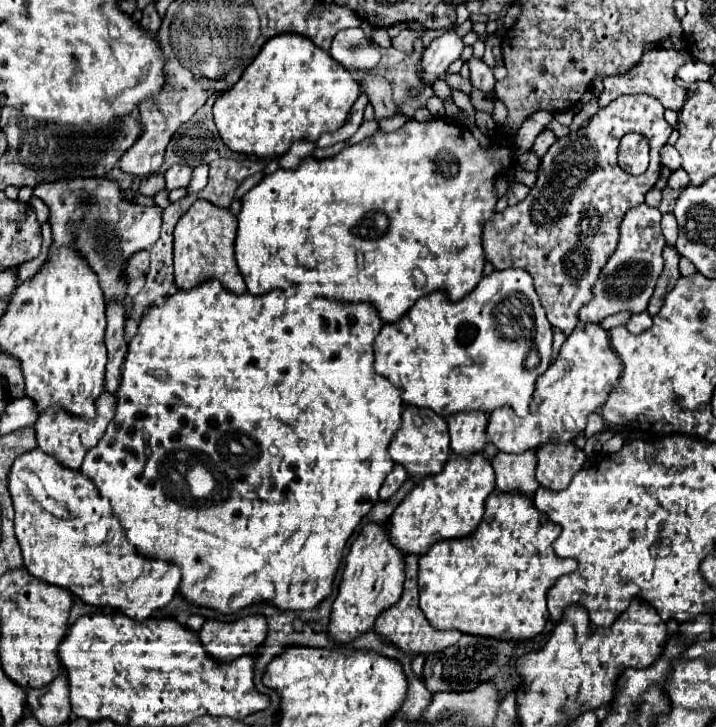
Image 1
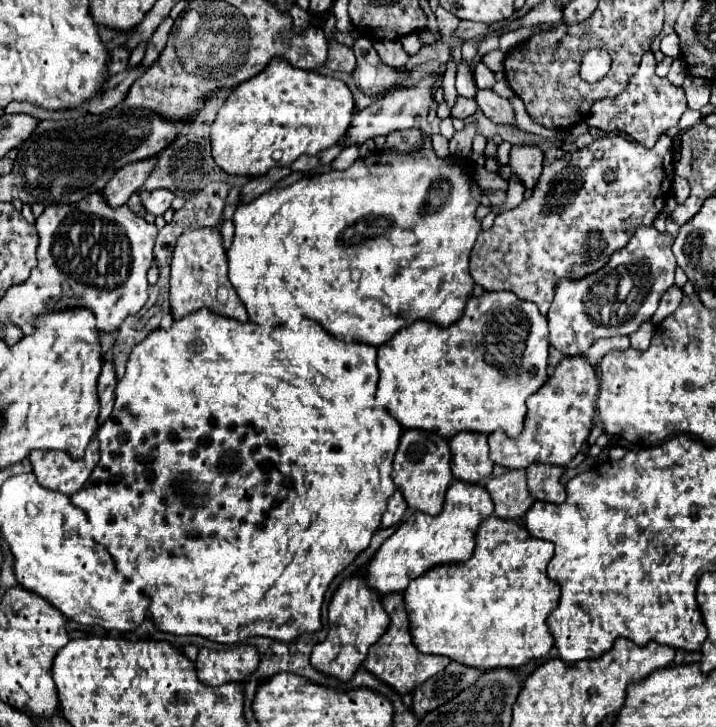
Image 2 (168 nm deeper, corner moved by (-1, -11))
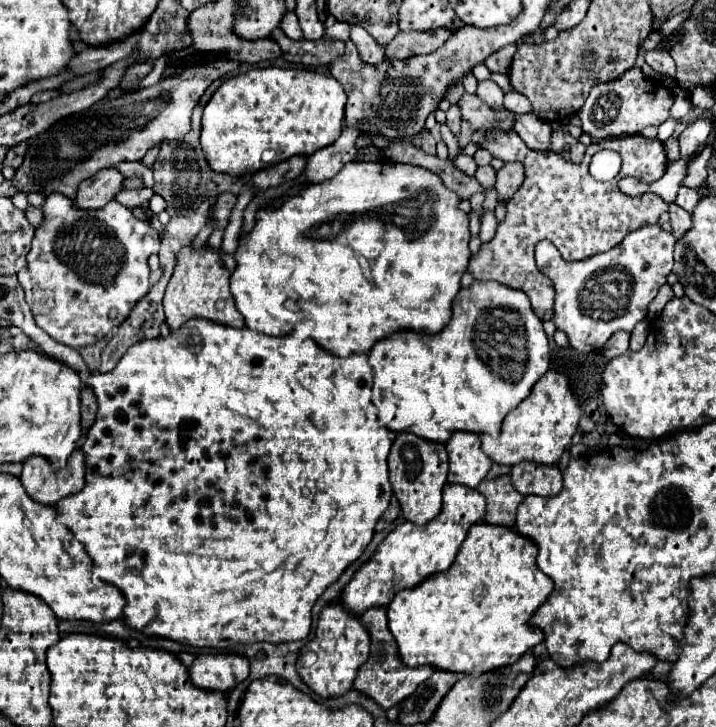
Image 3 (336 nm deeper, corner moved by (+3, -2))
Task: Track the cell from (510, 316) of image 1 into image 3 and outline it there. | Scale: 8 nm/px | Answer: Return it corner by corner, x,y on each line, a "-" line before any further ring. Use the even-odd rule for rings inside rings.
474,282
468,288
462,288
456,298
454,298
454,314
452,320
448,322
448,326
438,332
438,334
418,334
418,332
394,332
388,338
380,340
374,344
374,348
368,354
368,362
372,366
374,372
374,386
372,386
372,402
378,408
378,418
382,422
384,428
392,430
392,432
412,432
428,442
446,442
454,432
476,432
476,434
490,434
490,436
498,436
500,428
502,428
502,420
506,418
506,414
516,408
524,398
528,398
532,386
540,380
540,376
548,370
550,366
550,348
548,348
548,338
546,332
542,328
542,320
534,314
528,296
522,294
520,290
512,290
506,288
498,282

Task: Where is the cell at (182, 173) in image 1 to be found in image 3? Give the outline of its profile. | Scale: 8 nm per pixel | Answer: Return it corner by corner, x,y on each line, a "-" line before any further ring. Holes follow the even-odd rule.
140,188
140,190
120,190
120,192
116,194
114,200
118,200
118,202
120,202
122,206
126,206
126,208
136,208
136,206
148,202
148,200
152,198
152,194
154,194
154,190
150,190
150,188

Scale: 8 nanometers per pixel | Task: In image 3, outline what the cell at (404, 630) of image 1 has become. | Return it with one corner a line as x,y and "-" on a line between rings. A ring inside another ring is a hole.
370,608
364,616
360,616
362,626
368,630
370,634
370,658
368,662
358,670
358,676
354,680
354,690
366,694
368,698
372,698
380,708
388,710
396,704
400,704
404,698
408,698
416,686
420,686
424,680
428,680
432,676
432,668
430,666
418,666
418,668
408,668
400,662
398,652
396,652
396,642
394,636
388,630
388,620
386,620
386,610
384,608

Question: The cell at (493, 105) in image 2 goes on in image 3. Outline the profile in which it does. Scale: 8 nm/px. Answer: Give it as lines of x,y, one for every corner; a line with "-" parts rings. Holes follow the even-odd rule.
526,114
526,116
516,116
516,134
524,140
524,144
530,150
536,152
552,152
550,148
550,124
540,120
534,114

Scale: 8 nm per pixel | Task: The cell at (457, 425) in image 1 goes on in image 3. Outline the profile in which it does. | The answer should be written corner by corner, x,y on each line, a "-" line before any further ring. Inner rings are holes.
454,432
446,442
450,458
450,484
464,484
476,488
488,474
492,460
480,448
480,436
472,432

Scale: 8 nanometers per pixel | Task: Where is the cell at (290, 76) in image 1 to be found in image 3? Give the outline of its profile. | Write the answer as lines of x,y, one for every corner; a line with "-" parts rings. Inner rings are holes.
252,68
236,78
222,82
222,86
212,94
202,116
200,146
212,170
230,176
254,174
264,168
262,161
272,166
274,162
288,160
298,154
312,156
316,150
336,142
344,124
344,106
346,94
340,82
336,82
332,76
298,68

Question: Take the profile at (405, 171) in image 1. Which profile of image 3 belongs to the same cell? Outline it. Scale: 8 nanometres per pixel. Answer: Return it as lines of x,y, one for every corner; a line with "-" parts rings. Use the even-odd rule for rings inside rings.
350,162
334,178
320,184
304,186
300,194
286,198
280,208
256,212
256,224
252,232
240,240
240,246
234,254
238,266
230,276
230,290
234,296
236,308
244,316
246,326
250,330
256,330
268,336
302,332
306,336
312,336
312,340
316,340
320,348
338,356
348,356
352,352
368,354
370,348
380,338
394,334
394,330
416,330
424,334
436,334
452,318
452,300
460,290
460,280
462,280
462,274
466,272
468,258
470,258
468,216
462,210
458,210
458,204
460,204
458,196
442,184
440,176
420,166
396,164
396,162

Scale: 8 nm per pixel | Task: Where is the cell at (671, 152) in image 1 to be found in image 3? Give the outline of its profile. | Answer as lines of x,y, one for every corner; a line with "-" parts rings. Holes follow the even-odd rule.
684,186
678,190
676,204
678,204
680,208
684,208
686,212
690,212
690,214
692,214
694,206
698,204
698,200
700,200
700,194
698,194
696,190
690,190
690,188
684,188

